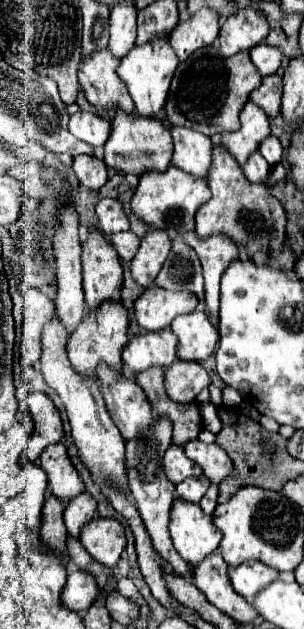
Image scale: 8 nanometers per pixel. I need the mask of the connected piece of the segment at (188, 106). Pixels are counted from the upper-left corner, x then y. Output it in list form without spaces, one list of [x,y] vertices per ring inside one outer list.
[[[215,46],[201,48],[193,52],[175,70],[169,98],[165,104],[165,114],[169,126],[193,128],[201,134],[215,136],[221,132],[231,132],[239,128],[239,114],[247,104],[249,94],[259,88],[261,76],[249,60],[249,52],[239,52],[231,58],[221,56]]]

